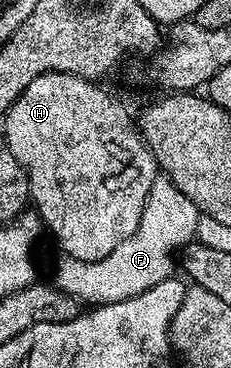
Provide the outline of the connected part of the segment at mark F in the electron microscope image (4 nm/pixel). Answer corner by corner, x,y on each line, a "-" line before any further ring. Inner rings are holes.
159,175
151,183
151,191
135,232
128,239
123,239
123,243
119,243
111,255
99,259
101,265
89,261
89,297
84,304
93,307
119,303
117,293
121,293
121,300
131,299
155,287
155,283
163,283
174,276
173,252
183,250
196,238
197,224
201,222
202,216
195,203
191,203
191,199
187,199
187,195
183,195
183,191
179,191
179,187
175,187
169,177
-
93,269
101,269
100,277
96,277
97,297
101,297
98,304
93,300

